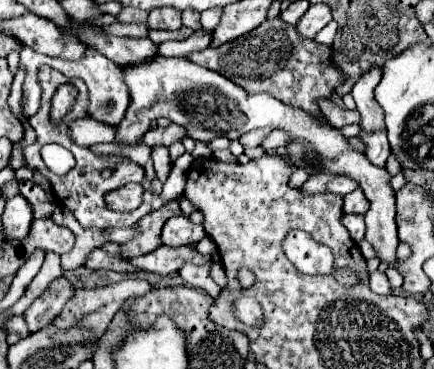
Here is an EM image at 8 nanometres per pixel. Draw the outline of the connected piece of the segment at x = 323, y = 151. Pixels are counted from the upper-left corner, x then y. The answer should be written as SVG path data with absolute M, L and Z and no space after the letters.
M158 57L154 59L154 63L148 63L146 67L134 67L134 71L124 71L124 79L126 85L130 87L130 111L126 111L126 119L120 123L114 141L120 145L138 145L144 137L144 133L150 129L150 123L160 119L160 117L168 117L170 121L186 127L188 135L194 141L212 141L214 137L226 137L226 139L240 139L240 135L244 135L246 131L254 131L254 129L262 129L262 127L272 127L272 129L280 129L290 137L290 143L286 145L288 149L288 161L294 167L304 167L308 171L308 175L316 175L316 173L328 173L328 175L346 175L350 179L354 179L360 189L364 191L366 199L370 201L370 209L366 211L366 239L374 245L376 255L380 257L380 261L392 265L396 261L396 247L400 241L398 231L396 231L396 203L394 203L394 191L390 189L390 175L386 169L376 167L368 161L368 157L356 149L350 147L348 139L334 127L326 125L322 121L322 117L316 117L304 109L294 109L286 103L280 103L278 99L274 99L268 93L248 93L246 89L238 87L236 83L232 83L230 79L222 77L220 73L200 67L196 63L190 63L188 59L182 57Z

